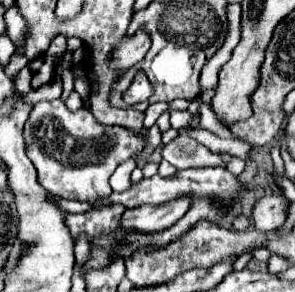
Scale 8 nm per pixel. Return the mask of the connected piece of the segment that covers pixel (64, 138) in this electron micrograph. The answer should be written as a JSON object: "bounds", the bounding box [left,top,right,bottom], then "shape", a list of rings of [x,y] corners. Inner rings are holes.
{"bounds":[24,100,146,204],"shape":[[[42,100],[32,108],[24,126],[24,140],[26,154],[38,170],[40,184],[48,192],[90,204],[112,194],[108,178],[116,166],[134,154],[140,154],[142,146],[146,146],[146,138],[142,138],[142,134],[134,134],[134,130],[126,130],[124,126],[102,126],[90,110],[82,108],[78,112],[70,112],[60,100]]]}

